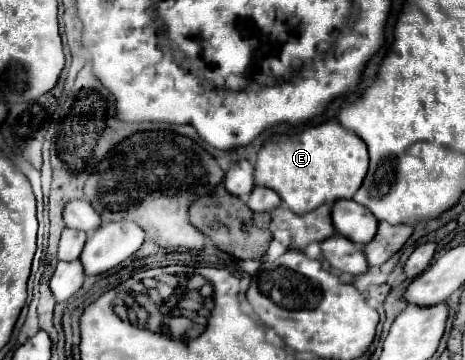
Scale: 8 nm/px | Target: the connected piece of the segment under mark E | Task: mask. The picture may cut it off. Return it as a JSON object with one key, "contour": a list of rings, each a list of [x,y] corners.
{"contour":[[[336,121],[314,125],[298,135],[272,137],[258,151],[254,181],[280,195],[286,207],[298,215],[306,215],[320,205],[352,199],[360,189],[368,171],[368,153],[360,137],[342,129]]]}

